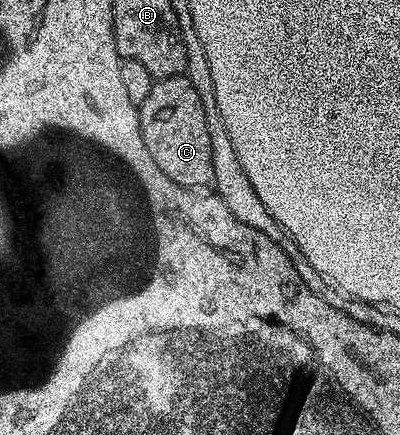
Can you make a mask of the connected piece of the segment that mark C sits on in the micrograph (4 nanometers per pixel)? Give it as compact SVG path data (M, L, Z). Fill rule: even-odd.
M185 75L160 78L153 81L150 93L139 106L141 134L153 162L174 183L193 190L207 187L204 185L216 174L216 144L210 132L208 106L206 108L199 90Z

